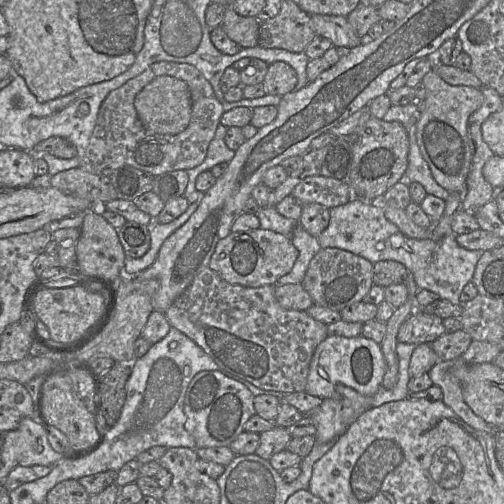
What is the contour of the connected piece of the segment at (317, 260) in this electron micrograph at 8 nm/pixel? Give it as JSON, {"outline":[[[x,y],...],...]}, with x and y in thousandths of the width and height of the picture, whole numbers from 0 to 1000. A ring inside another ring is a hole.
{"outline":[[[637,492],[617,514],[603,552],[601,571],[621,603],[677,619],[681,613],[720,597],[742,565],[740,524],[728,514],[673,492]]]}

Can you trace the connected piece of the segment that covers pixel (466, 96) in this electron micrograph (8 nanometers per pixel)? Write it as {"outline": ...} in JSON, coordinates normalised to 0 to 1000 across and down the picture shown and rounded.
{"outline":[[[861,137],[843,147],[835,169],[845,179],[845,196],[827,246],[825,266],[835,308],[847,321],[865,361],[889,381],[911,383],[925,369],[938,317],[937,294],[927,268],[929,236],[954,210],[958,187],[950,175],[919,169],[899,171],[885,165]]]}

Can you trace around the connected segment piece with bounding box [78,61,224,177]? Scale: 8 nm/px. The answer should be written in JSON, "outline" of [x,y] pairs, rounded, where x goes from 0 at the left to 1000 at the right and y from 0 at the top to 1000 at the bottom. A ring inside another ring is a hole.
{"outline":[[[337,121],[308,123],[280,147],[222,179],[206,196],[177,284],[165,302],[155,304],[157,331],[173,341],[212,351],[246,329],[262,329],[306,349],[335,339],[387,333],[405,319],[442,224],[442,212],[421,169],[387,131]],[[319,149],[367,161],[379,181],[381,216],[375,248],[365,260],[347,268],[319,268],[292,260],[276,238],[266,210],[268,190]]]}

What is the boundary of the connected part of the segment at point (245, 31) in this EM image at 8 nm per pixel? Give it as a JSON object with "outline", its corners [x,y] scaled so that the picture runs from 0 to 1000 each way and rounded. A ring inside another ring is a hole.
{"outline":[[[446,14],[440,56],[450,71],[478,95],[506,93],[514,85],[510,36],[474,30],[460,14]]]}

